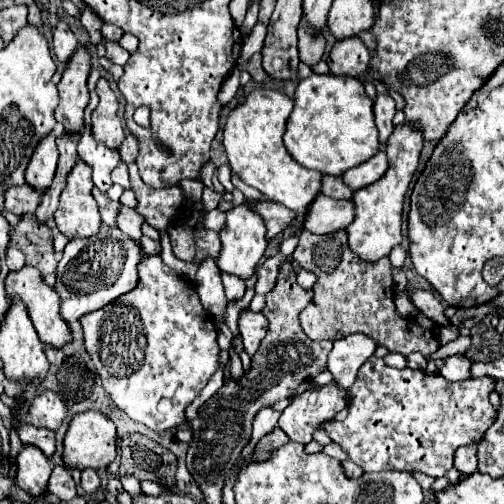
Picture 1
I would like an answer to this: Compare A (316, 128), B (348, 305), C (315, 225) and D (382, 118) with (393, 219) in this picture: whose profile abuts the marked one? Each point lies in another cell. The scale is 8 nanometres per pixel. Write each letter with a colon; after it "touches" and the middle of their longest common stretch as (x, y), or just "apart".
A: touches (381, 176)
B: touches (357, 254)
C: touches (354, 212)
D: touches (389, 136)

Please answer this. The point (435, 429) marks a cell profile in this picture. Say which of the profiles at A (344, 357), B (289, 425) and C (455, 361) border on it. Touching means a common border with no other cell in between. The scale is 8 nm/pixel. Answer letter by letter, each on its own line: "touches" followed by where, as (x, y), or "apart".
A: touches (358, 371)
B: touches (325, 422)
C: touches (452, 381)

